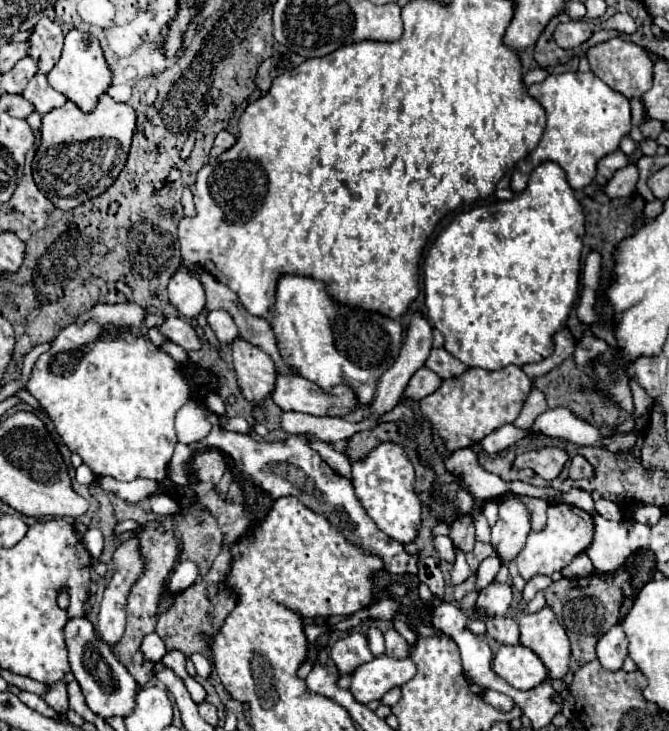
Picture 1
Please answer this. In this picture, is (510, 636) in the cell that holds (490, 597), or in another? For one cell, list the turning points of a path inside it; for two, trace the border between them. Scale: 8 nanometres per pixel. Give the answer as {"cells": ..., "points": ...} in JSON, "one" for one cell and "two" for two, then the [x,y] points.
{"cells":"two","points":[[477,615],[484,615],[487,619],[494,619],[495,617],[506,617],[507,615],[511,614]]}

